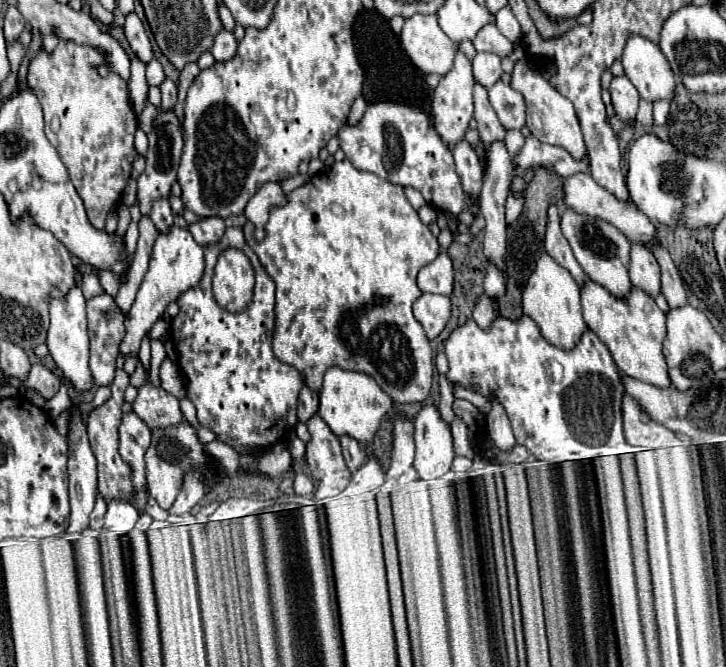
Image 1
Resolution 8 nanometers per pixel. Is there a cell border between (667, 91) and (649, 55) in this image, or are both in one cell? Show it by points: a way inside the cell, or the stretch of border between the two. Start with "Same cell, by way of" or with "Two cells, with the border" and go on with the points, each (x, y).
Same cell, by way of (662, 73)

